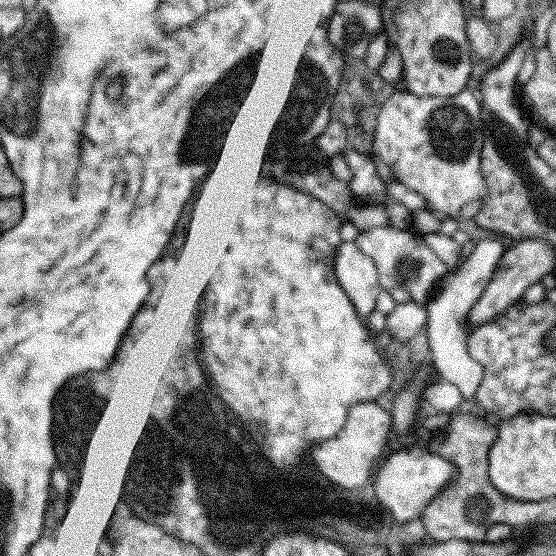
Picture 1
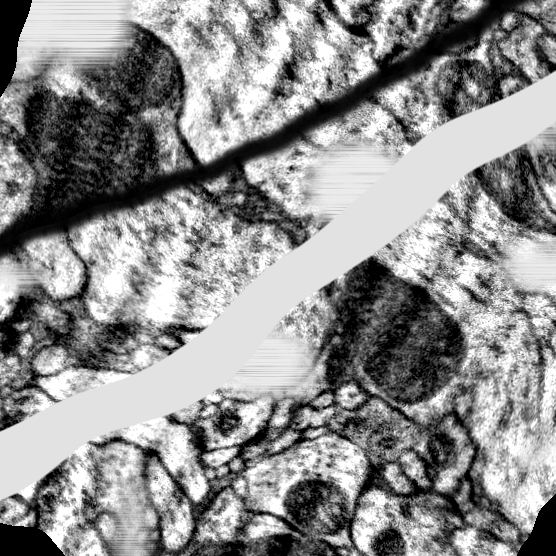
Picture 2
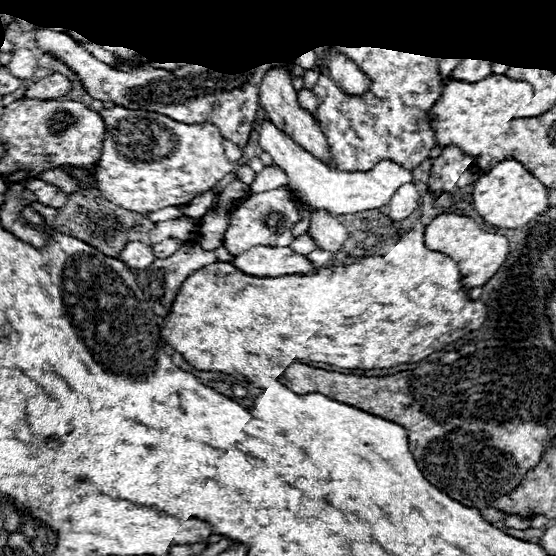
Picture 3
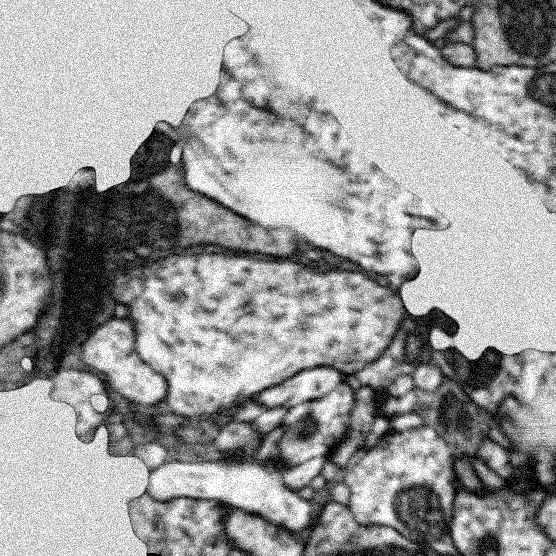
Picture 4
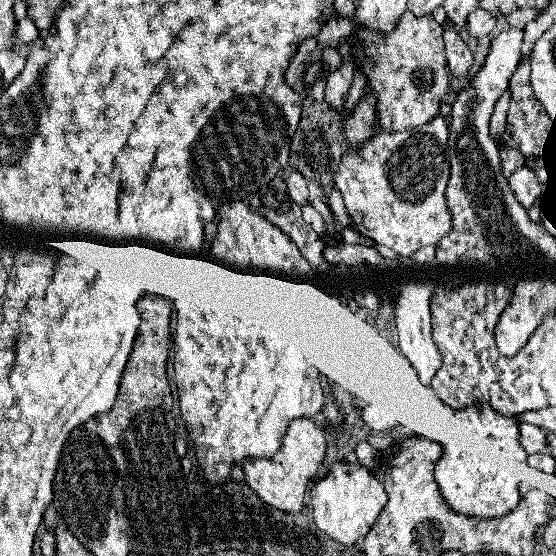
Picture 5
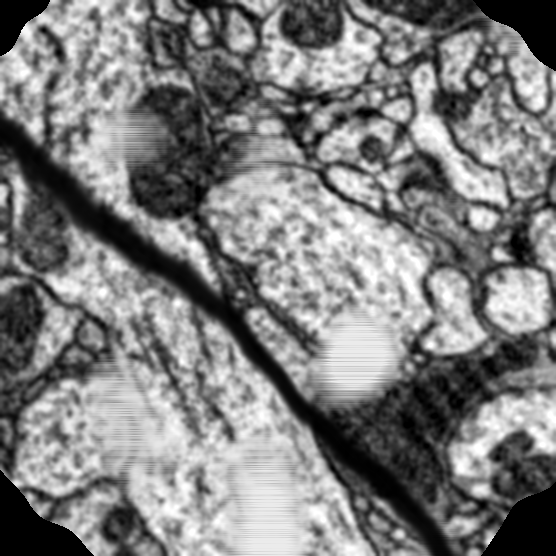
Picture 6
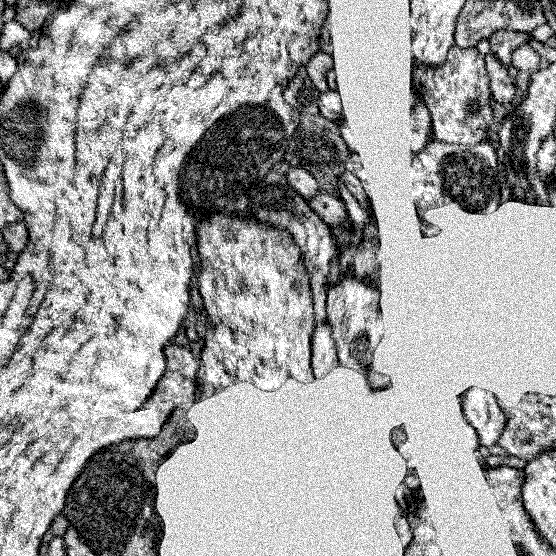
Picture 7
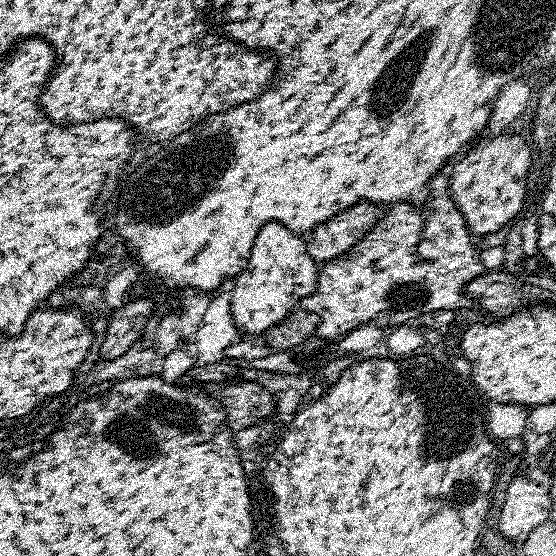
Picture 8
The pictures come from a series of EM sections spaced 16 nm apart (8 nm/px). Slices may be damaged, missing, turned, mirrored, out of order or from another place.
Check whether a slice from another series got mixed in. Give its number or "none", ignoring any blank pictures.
8

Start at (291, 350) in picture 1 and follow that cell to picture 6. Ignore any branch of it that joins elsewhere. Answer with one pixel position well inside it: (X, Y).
(355, 279)

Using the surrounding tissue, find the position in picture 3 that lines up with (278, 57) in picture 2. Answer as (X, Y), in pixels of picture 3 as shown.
(338, 507)

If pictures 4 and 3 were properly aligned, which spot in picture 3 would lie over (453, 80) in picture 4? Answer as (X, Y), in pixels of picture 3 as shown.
(152, 540)

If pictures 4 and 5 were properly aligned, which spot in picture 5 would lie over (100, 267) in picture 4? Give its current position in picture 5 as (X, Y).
(201, 499)

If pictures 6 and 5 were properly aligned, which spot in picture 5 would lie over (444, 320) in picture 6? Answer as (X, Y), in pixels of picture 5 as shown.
(278, 463)

